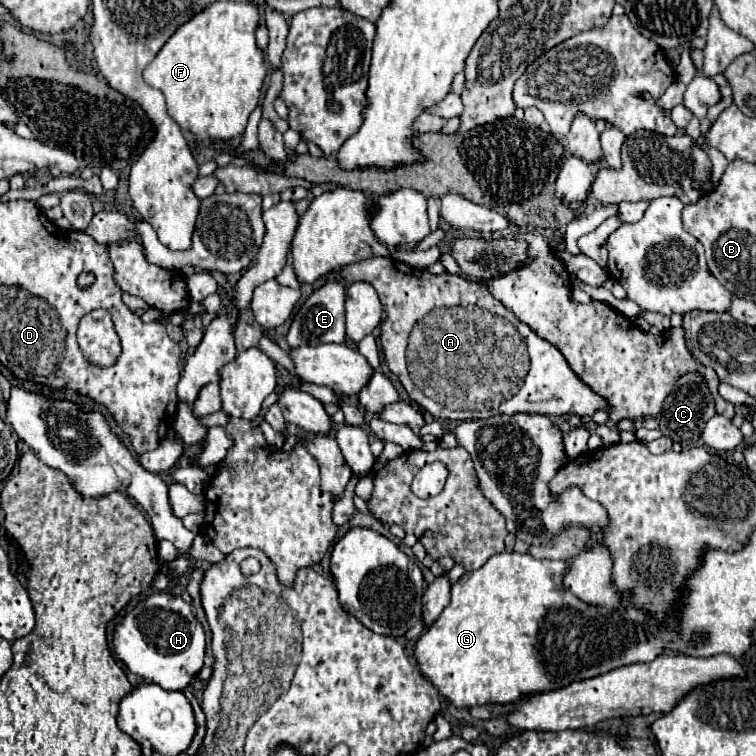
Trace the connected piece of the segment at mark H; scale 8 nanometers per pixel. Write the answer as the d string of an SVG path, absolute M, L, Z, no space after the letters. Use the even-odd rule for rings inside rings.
M153 593L137 603L117 625L113 645L117 657L131 673L167 691L183 691L189 687L205 663L205 631L201 623L195 619L191 605L169 593Z

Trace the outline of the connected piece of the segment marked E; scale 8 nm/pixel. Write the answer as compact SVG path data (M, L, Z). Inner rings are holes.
M327 281L323 287L315 289L305 303L297 309L287 343L291 349L303 345L323 345L323 343L345 343L345 287L339 281Z

